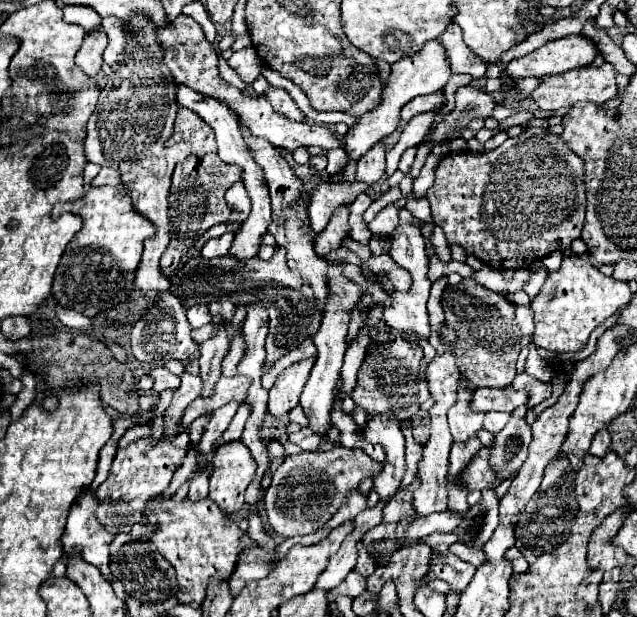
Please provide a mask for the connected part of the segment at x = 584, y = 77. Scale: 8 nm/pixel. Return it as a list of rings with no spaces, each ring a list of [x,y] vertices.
[[[603,63],[601,67],[585,67],[585,69],[573,69],[561,75],[549,75],[541,79],[541,85],[531,93],[539,109],[545,111],[557,111],[563,107],[571,107],[577,101],[593,101],[593,103],[605,103],[609,99],[617,97],[617,83],[615,83],[615,67],[611,63]]]

